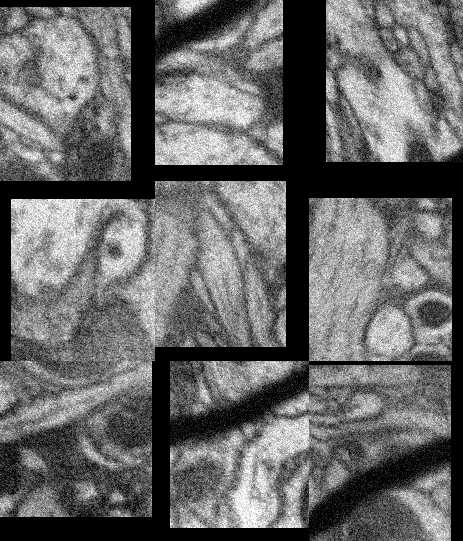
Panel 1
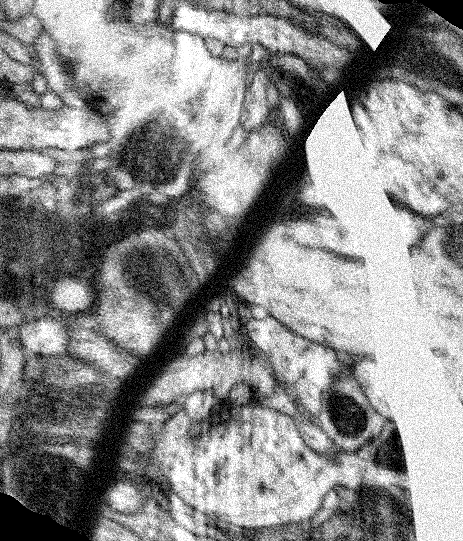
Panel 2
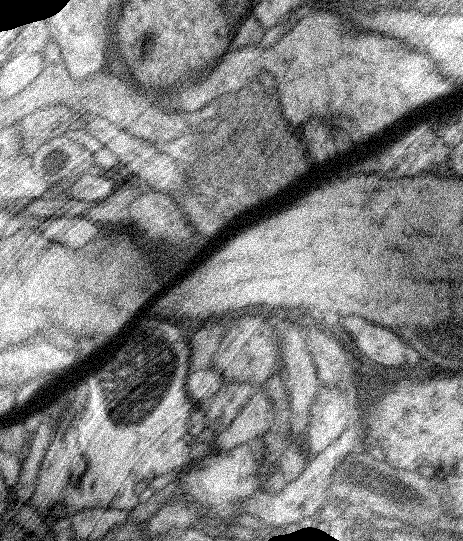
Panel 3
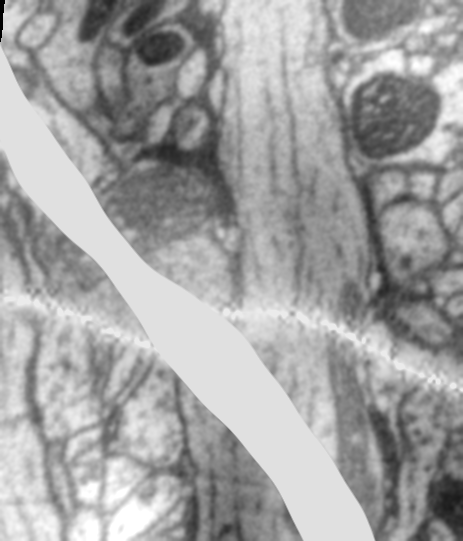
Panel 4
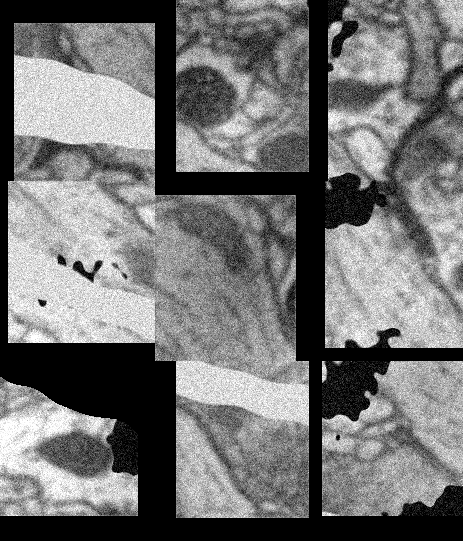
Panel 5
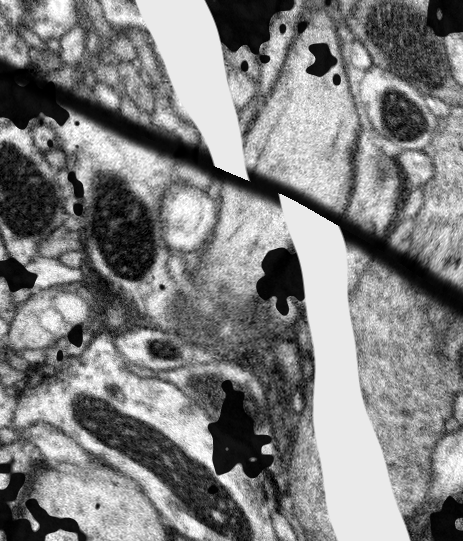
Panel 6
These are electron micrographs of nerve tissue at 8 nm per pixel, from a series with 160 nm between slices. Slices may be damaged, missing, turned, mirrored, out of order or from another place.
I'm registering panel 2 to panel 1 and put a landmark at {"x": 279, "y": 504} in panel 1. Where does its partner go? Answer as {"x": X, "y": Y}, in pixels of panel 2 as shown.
{"x": 45, "y": 423}

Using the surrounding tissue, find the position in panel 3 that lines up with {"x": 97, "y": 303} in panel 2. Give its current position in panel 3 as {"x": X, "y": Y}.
{"x": 131, "y": 242}

